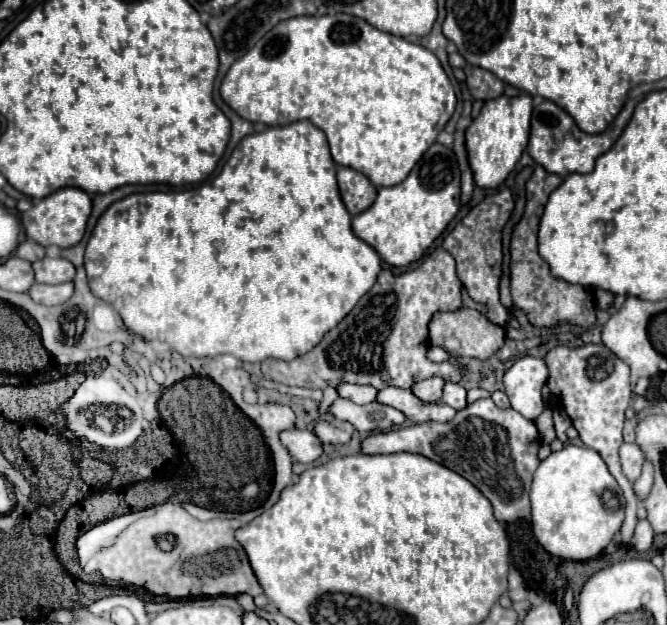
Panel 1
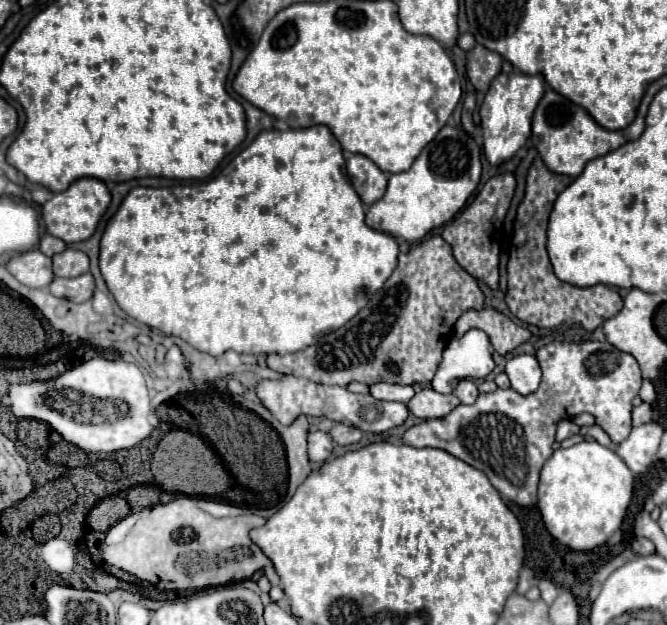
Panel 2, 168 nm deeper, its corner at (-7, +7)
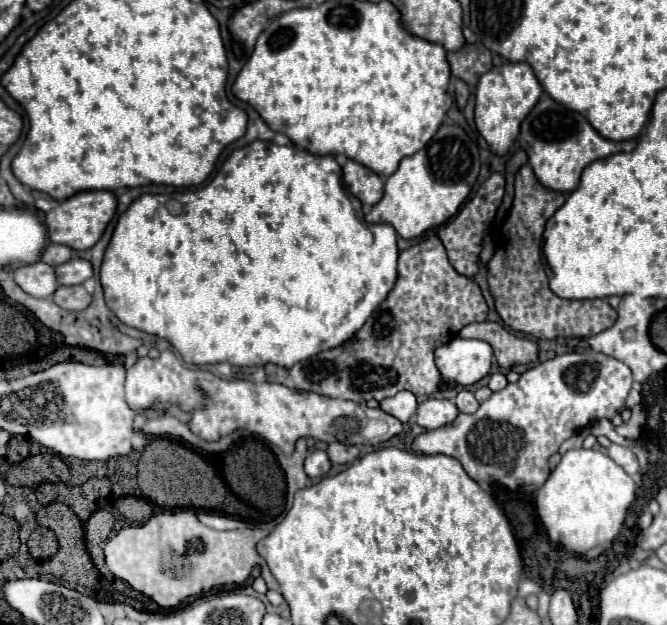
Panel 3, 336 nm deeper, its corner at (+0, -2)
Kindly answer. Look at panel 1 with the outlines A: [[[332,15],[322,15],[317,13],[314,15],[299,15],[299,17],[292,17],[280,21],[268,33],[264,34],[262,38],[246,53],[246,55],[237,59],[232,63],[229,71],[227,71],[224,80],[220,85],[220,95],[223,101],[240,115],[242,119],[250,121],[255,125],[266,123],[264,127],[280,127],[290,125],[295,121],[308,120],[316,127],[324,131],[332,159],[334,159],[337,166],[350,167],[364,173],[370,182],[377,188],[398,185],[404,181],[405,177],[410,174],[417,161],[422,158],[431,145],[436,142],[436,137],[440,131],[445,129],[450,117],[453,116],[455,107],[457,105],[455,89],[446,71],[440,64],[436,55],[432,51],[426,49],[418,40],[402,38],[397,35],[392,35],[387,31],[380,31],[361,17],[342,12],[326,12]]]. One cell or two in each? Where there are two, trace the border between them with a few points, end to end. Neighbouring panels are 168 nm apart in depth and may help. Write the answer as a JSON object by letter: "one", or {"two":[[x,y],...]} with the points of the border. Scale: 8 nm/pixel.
{"A":"one"}

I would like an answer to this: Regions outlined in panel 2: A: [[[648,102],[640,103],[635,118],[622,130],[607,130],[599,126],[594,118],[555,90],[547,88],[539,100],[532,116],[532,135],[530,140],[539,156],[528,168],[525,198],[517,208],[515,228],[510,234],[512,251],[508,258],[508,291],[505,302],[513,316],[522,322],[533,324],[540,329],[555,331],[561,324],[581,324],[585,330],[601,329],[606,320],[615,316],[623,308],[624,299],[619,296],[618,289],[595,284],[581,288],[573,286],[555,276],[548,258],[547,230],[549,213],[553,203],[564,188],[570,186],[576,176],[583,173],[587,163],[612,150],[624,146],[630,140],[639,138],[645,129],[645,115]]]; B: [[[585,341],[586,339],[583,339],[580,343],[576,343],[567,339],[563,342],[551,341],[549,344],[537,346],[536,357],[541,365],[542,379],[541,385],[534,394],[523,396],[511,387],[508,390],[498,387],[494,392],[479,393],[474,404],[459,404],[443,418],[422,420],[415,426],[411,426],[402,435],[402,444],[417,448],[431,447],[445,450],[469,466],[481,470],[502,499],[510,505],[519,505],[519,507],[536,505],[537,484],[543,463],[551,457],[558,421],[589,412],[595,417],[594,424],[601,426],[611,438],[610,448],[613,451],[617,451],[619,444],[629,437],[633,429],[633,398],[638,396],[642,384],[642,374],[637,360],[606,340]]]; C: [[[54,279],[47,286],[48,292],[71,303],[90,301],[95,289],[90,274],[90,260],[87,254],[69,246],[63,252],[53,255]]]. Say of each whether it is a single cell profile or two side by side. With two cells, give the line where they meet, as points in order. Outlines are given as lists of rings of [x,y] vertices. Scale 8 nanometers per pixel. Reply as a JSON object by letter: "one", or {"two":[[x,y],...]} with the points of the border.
{"A":{"two":[[539,156],[547,168],[557,173],[565,173],[573,179]]},"B":"one","C":{"two":[[89,273],[81,273],[74,277],[54,277]]}}

